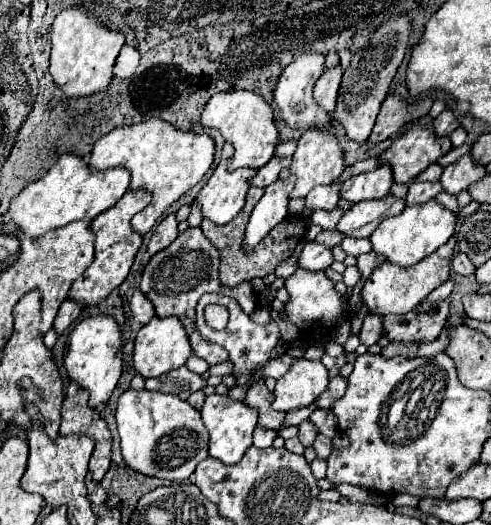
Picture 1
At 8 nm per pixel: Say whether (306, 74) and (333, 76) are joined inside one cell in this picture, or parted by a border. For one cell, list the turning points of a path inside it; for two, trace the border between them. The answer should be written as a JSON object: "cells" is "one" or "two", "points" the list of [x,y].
{"cells":"two","points":[[325,69],[324,73],[315,83],[313,93],[322,110],[331,115]]}

